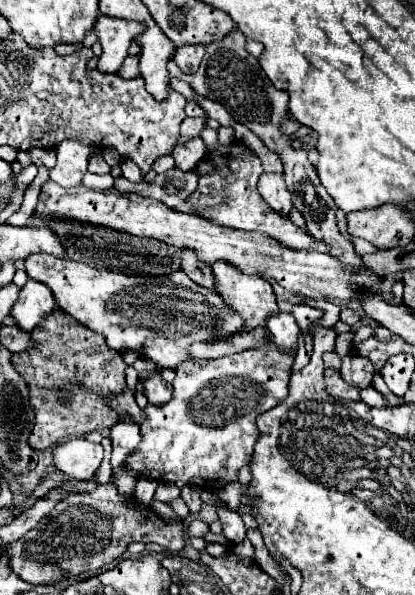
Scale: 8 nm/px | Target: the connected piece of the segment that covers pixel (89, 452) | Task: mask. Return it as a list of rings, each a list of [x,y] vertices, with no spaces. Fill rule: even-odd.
[[[70,439],[52,449],[52,467],[74,479],[90,479],[98,471],[102,455],[104,449],[100,443]]]

